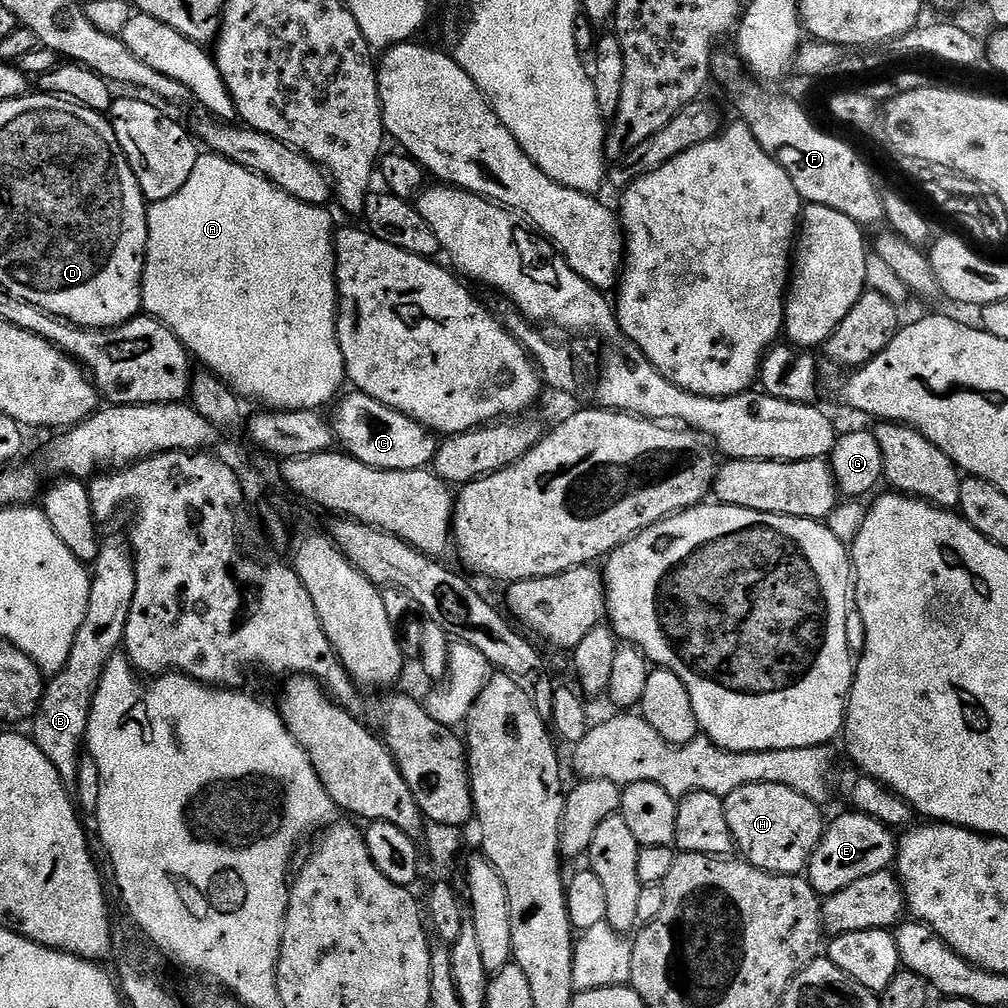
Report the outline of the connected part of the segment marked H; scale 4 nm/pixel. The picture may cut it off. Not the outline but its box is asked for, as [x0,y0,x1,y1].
[723,784,826,876]

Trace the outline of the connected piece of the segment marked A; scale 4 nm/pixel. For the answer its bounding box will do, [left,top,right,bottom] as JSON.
[142,154,346,412]

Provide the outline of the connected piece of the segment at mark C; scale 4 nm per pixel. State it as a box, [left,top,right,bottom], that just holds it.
[330,390,438,470]

